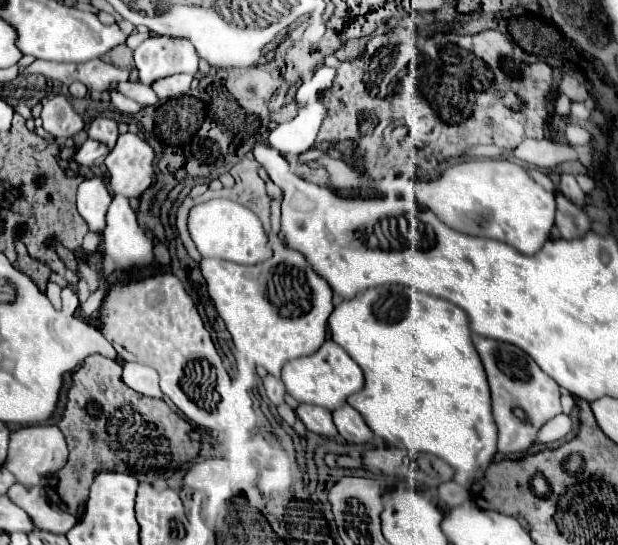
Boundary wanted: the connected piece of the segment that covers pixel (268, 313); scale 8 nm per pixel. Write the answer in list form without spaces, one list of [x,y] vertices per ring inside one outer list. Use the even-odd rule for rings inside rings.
[[[269,235],[269,247],[273,251],[271,259],[257,265],[237,265],[201,257],[199,269],[205,279],[209,299],[217,315],[225,321],[235,349],[265,367],[271,375],[279,377],[285,361],[313,355],[323,345],[327,335],[327,317],[333,311],[333,293],[329,285],[309,269],[303,255],[297,255],[299,261],[295,261],[293,267],[277,267],[279,253],[289,249],[285,249],[275,235]]]

